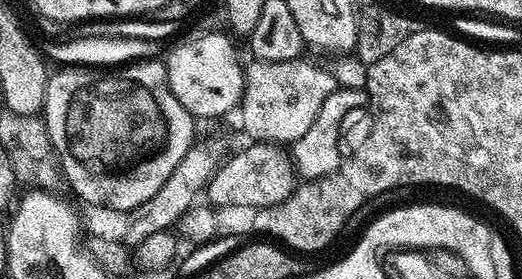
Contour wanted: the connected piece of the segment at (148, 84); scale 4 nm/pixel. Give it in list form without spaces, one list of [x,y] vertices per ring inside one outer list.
[[[159,58],[146,59],[143,61],[130,62],[127,65],[117,66],[115,69],[97,69],[85,66],[65,66],[63,69],[53,70],[48,76],[46,85],[46,97],[44,98],[44,110],[42,118],[46,129],[50,133],[50,141],[60,158],[60,169],[66,183],[72,186],[72,191],[80,199],[85,199],[85,204],[94,206],[109,206],[110,209],[132,210],[144,201],[149,201],[150,197],[157,193],[162,185],[166,184],[166,179],[170,177],[179,161],[185,157],[186,151],[190,149],[194,142],[192,135],[192,123],[194,116],[174,97],[174,93],[168,84],[168,68]]]

